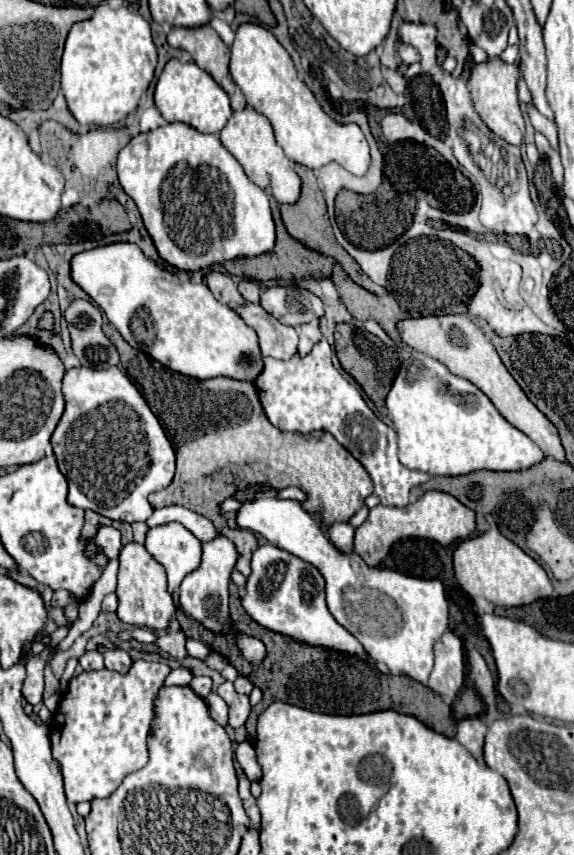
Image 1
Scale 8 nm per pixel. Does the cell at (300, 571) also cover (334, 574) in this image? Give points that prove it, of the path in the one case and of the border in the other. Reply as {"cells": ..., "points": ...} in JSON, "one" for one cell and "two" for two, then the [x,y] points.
{"cells":"two","points":[[283,550],[312,564],[319,570],[325,581],[326,601]]}

